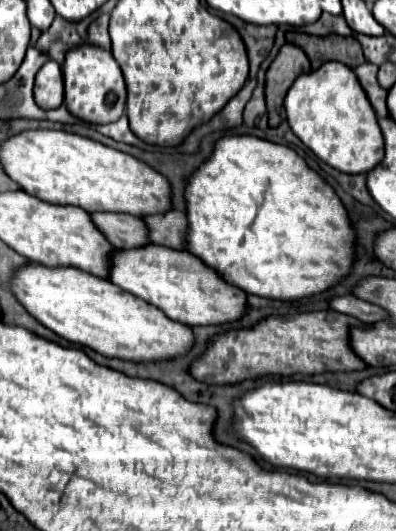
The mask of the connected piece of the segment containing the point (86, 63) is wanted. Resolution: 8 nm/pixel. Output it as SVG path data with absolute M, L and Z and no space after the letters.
M90 43L74 47L72 51L66 53L62 73L64 73L64 103L74 117L86 123L104 125L118 121L126 111L126 83L110 51L104 51Z

